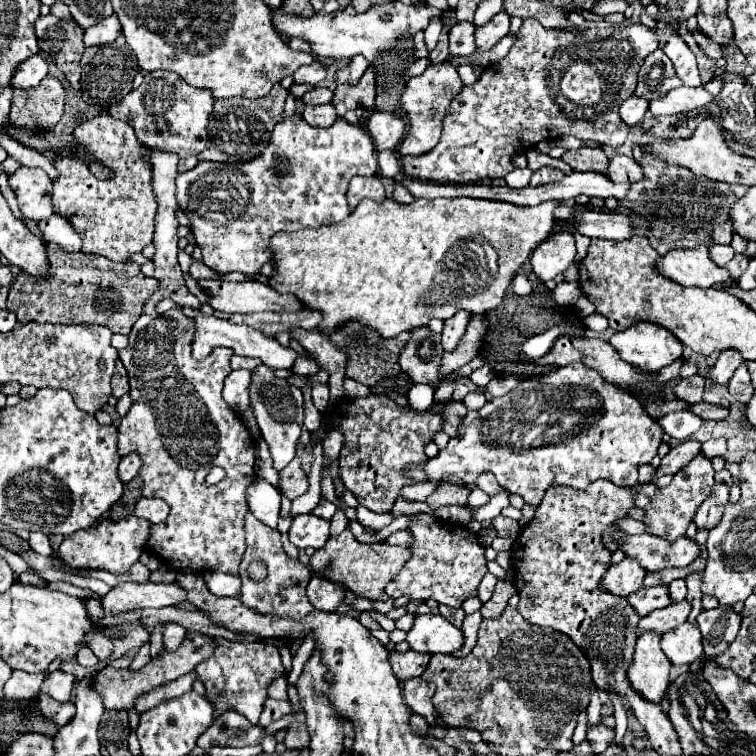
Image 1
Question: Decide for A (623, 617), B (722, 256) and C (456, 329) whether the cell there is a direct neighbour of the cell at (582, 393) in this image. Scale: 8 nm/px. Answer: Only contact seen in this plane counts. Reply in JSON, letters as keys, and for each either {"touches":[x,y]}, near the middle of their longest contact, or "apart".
{"A":{"touches":[585,487]},"B":"apart","C":"apart"}

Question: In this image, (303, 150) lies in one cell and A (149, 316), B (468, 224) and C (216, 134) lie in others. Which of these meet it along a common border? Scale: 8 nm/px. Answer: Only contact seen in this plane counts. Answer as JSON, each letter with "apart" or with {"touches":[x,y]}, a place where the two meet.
{"A":{"touches":[175,191]},"B":{"touches":[302,228]},"C":{"touches":[251,157]}}

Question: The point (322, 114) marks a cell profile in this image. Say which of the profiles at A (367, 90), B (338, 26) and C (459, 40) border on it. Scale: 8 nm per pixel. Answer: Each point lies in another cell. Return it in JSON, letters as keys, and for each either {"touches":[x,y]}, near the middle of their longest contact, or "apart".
{"A":{"touches":[335,109]},"B":"apart","C":"apart"}

